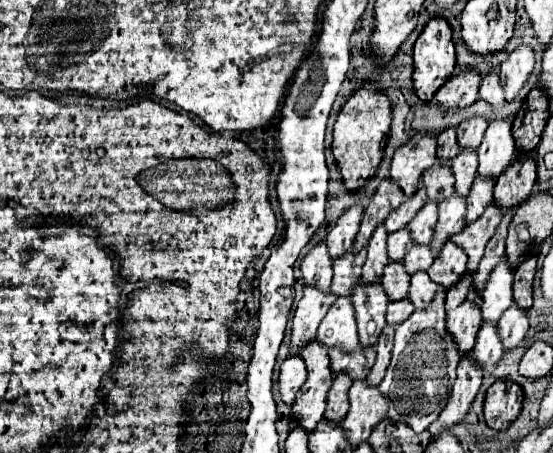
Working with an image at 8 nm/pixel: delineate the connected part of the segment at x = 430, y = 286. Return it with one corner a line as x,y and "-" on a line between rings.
418,272
418,274
412,274
408,298
414,302
416,308
426,308
426,304
434,298
436,290
438,290
436,282
432,282
426,272

